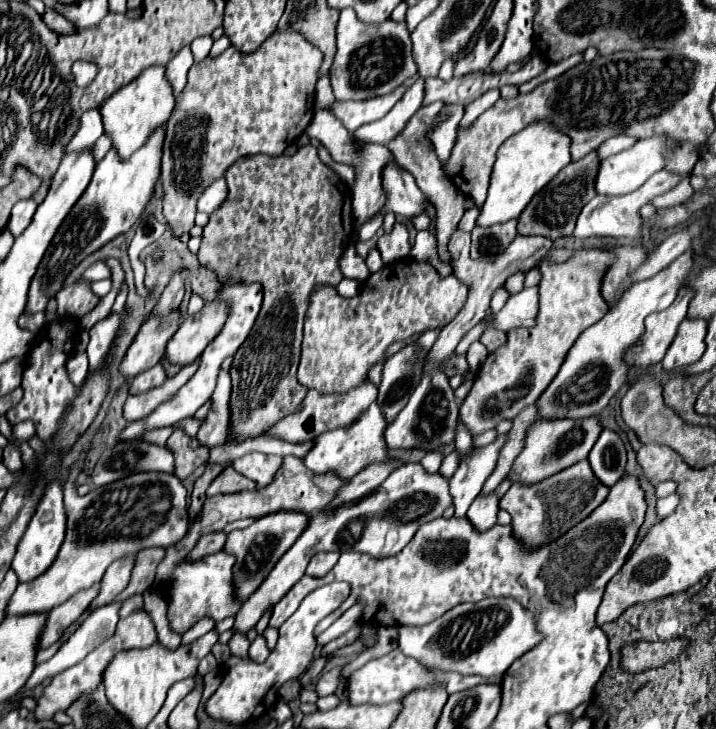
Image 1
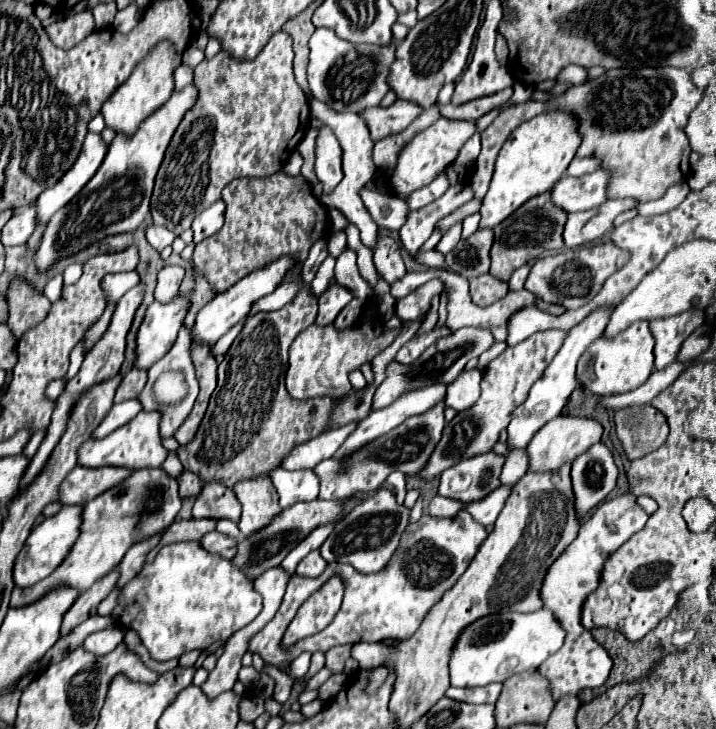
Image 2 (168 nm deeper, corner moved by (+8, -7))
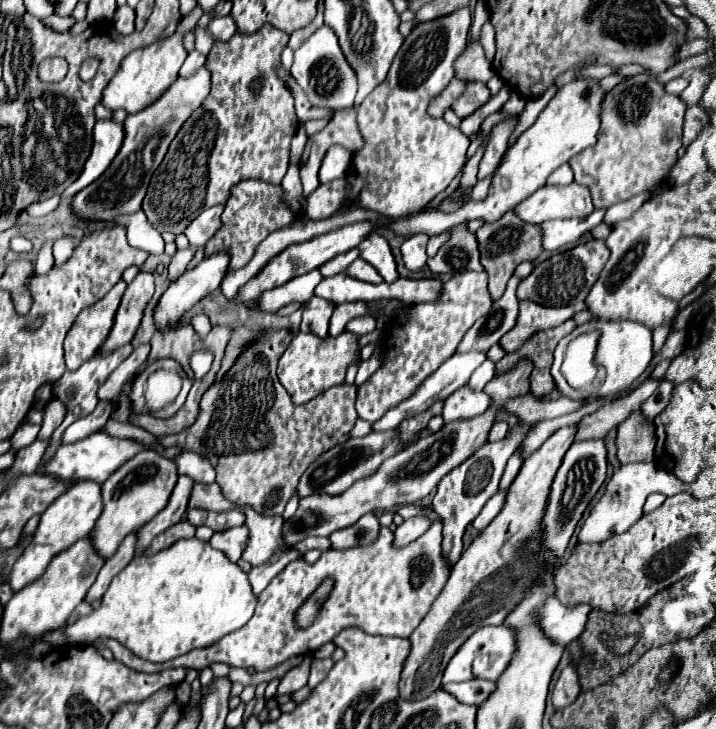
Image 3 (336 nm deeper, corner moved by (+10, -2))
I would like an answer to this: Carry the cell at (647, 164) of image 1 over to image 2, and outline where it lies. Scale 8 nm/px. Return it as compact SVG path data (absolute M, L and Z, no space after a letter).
M597 170L579 178L563 176L553 186L553 202L563 210L581 212L607 202L611 170Z

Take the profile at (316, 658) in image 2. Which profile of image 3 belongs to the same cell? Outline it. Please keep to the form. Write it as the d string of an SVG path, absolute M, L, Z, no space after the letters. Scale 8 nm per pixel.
M309 657L303 659L303 663L299 667L293 667L281 681L279 681L279 687L277 687L277 695L287 695L287 693L293 693L301 687L307 685L307 679L309 679Z

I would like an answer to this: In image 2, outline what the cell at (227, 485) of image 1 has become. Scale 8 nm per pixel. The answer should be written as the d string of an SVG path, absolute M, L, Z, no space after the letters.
M207 484L195 506L193 506L193 518L231 518L239 520L241 506L235 498L235 492L223 484Z

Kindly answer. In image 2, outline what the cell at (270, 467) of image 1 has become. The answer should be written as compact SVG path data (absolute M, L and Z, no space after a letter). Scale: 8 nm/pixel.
M259 474L255 478L243 478L243 482L237 482L233 490L243 506L243 514L239 520L243 536L249 536L259 528L267 526L271 518L281 510L271 476Z

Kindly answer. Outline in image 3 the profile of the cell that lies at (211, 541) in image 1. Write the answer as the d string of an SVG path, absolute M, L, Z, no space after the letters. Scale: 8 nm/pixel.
M243 525L243 527L233 527L229 531L223 531L223 533L215 533L209 545L217 551L223 551L235 563L245 551L247 541L249 541L249 529L245 529Z

